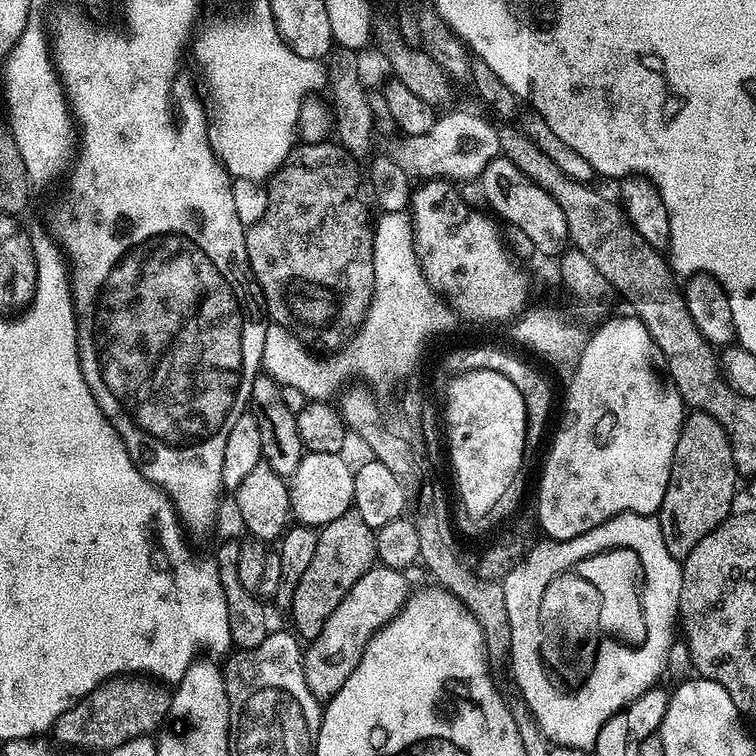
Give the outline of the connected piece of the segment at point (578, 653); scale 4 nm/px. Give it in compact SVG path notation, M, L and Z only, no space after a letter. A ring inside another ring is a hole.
M582 560L573 561L573 564L560 568L559 572L549 577L547 582L550 582L550 586L544 594L544 602L538 612L540 624L544 626L544 630L538 629L539 664L544 664L548 672L556 672L556 680L568 680L568 676L572 676L572 664L576 664L576 660L584 660L584 656L588 656L588 648L592 648L592 664L596 664L596 656L600 656L601 648L604 648L605 644L615 644L619 648L636 652L637 649L644 648L648 642L646 602L644 598L640 600L642 568L637 566L635 572L635 594L636 602L639 604L642 633L637 640L632 640L631 637L623 636L623 633L616 632L615 628L609 628L604 624L605 595L592 580L585 577L581 565Z

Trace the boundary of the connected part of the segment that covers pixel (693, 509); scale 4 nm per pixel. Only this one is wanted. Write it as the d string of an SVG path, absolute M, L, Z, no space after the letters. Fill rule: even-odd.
M689 411L678 434L678 446L674 446L670 482L666 482L666 494L658 513L663 541L676 560L684 561L706 534L733 515L736 479L738 473L732 443L722 422L706 412Z

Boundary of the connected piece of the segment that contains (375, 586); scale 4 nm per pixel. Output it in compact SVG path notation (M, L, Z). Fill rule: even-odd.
M373 566L338 602L334 614L326 618L326 626L322 634L314 638L303 649L304 673L308 689L316 695L317 700L327 702L332 699L342 686L346 686L346 678L354 674L366 646L371 642L372 635L385 628L403 609L410 597L410 587L403 571L399 568Z

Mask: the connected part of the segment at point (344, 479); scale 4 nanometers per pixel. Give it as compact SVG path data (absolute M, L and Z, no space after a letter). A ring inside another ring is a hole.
M305 451L298 462L298 470L288 480L288 497L292 507L292 516L299 523L323 526L334 522L334 518L342 518L342 514L353 511L354 478L353 465L344 461L341 453L318 454Z

